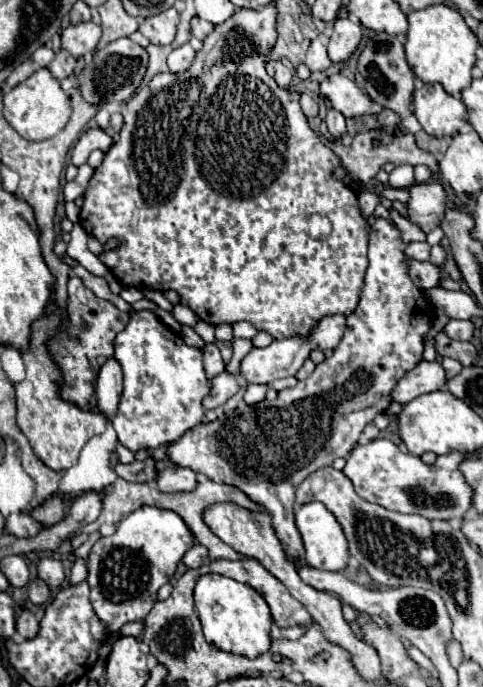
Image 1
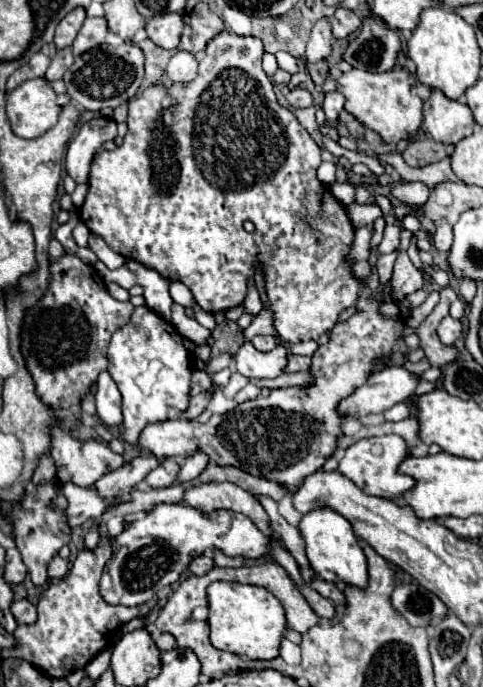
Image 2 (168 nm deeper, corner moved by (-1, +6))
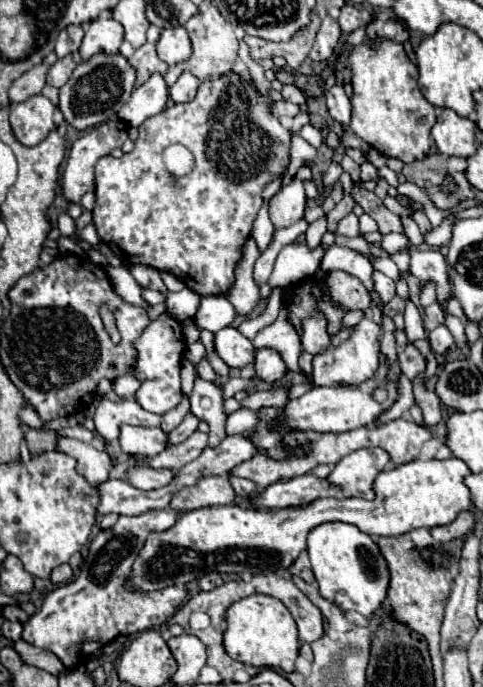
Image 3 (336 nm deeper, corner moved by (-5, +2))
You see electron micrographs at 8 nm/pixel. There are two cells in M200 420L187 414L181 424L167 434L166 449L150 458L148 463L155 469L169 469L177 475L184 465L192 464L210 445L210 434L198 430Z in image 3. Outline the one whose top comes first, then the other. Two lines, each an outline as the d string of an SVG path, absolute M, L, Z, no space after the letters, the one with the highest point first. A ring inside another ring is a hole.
M190 413L187 414L183 421L181 421L181 424L175 427L171 433L167 434L167 447L180 444L182 441L185 441L185 439L188 439L194 431L198 430L199 422L200 420L198 420L197 417L194 417L194 415Z
M196 430L182 443L166 447L161 453L150 458L148 464L155 469L169 469L177 475L179 469L184 468L184 465L196 461L197 457L210 445L210 441L210 434Z

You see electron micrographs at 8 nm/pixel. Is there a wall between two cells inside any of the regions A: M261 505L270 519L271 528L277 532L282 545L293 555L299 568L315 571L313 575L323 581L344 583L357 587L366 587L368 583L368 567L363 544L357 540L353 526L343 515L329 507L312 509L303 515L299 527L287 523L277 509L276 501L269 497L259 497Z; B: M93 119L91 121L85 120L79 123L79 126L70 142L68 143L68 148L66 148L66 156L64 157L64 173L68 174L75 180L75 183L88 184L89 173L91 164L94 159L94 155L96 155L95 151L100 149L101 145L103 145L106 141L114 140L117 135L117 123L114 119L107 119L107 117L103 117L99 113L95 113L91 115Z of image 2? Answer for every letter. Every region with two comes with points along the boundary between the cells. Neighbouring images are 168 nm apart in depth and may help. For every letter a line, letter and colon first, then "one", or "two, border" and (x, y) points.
A: two, border (298, 528), (301, 539), (304, 542), (309, 569)
B: one

